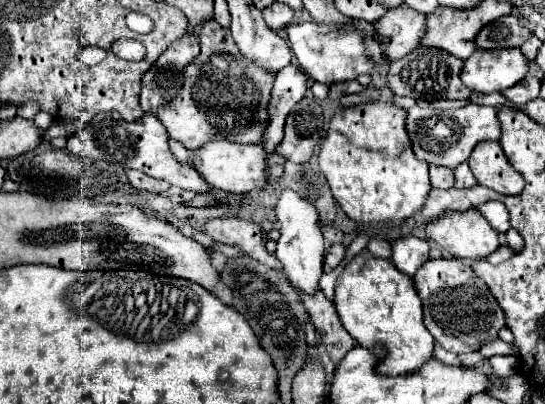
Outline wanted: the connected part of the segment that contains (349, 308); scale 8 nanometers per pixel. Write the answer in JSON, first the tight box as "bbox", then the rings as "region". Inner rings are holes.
{"bbox":[336,252,434,376],"region":[[[360,252],[342,270],[336,282],[336,312],[342,326],[364,348],[382,344],[386,354],[378,360],[376,372],[382,376],[402,376],[418,370],[432,358],[434,338],[422,322],[422,302],[414,292],[410,276],[400,274],[390,260],[380,260]]]}

